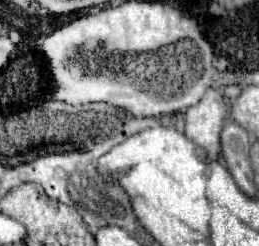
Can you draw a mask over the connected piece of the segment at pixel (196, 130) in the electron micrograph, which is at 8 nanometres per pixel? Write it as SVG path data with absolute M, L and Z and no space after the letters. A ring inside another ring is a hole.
M209 87L203 99L185 113L185 135L209 151L211 159L219 155L219 135L227 119L229 107L219 89Z

